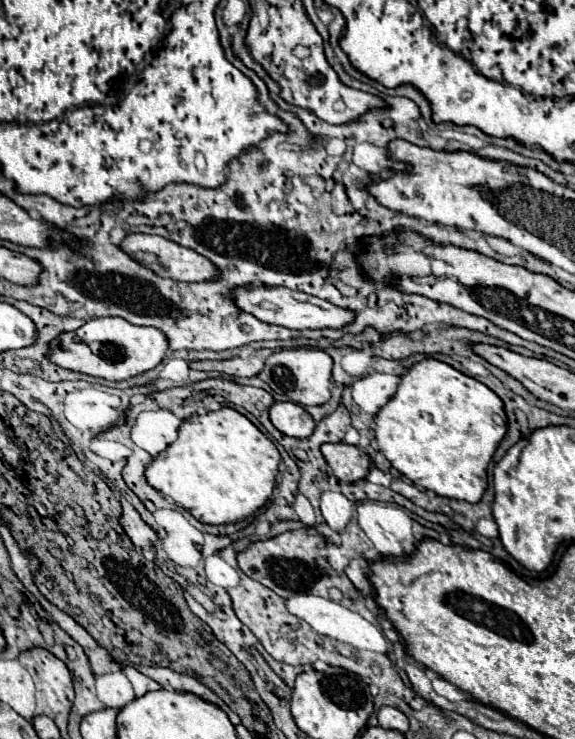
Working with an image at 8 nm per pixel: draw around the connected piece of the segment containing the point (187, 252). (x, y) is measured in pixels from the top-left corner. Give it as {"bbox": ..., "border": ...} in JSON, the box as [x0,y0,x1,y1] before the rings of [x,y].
{"bbox":[120,235,220,281],"border":[[[126,235],[126,239],[120,245],[126,253],[132,253],[132,257],[136,257],[136,261],[140,261],[142,265],[148,265],[148,269],[152,269],[154,273],[158,273],[160,277],[170,277],[176,281],[216,281],[220,275],[220,269],[208,261],[206,257],[198,255],[196,251],[182,247],[174,241],[168,241],[164,237],[156,237],[156,235]]]}

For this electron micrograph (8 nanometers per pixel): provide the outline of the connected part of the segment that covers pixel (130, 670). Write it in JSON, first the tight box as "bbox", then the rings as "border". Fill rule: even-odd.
{"bbox":[124,665,162,697],"border":[[[126,665],[126,667],[124,667],[124,675],[130,679],[130,683],[132,683],[132,687],[134,687],[134,693],[136,693],[138,697],[146,695],[148,691],[162,689],[160,683],[156,683],[154,679],[150,679],[150,677],[146,677],[146,675],[142,675],[142,673],[138,673],[132,665]]]}

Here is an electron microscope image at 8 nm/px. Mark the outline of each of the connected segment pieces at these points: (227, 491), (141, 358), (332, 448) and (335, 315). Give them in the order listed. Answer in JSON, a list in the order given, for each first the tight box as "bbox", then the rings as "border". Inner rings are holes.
[{"bbox":[146,407,280,525],"border":[[[222,407],[220,411],[186,419],[178,429],[178,439],[164,453],[152,459],[152,465],[146,469],[146,481],[160,495],[170,497],[176,505],[184,507],[200,523],[224,525],[248,519],[266,505],[276,485],[278,463],[280,453],[276,445],[242,413],[232,407]]]},{"bbox":[52,317,168,381],"border":[[[120,317],[90,319],[76,333],[64,333],[64,337],[60,337],[56,345],[52,345],[52,363],[70,371],[104,377],[108,381],[124,381],[142,375],[160,365],[166,355],[168,355],[168,337],[160,329],[138,327]],[[88,343],[100,343],[100,351],[94,353]]]},{"bbox":[322,443,370,483],"border":[[[324,443],[322,455],[330,465],[330,469],[334,471],[334,475],[338,477],[338,481],[354,483],[364,479],[370,471],[370,457],[354,445]]]},{"bbox":[234,287,356,329],"border":[[[244,287],[244,289],[236,289],[234,291],[236,297],[236,305],[240,305],[240,309],[244,309],[246,313],[256,315],[260,321],[264,323],[272,323],[272,325],[282,325],[288,329],[342,329],[348,323],[352,323],[356,319],[356,313],[352,309],[344,309],[338,305],[332,305],[330,301],[318,299],[314,295],[308,293],[300,293],[300,291],[292,291],[292,289],[284,289],[284,287]]]}]

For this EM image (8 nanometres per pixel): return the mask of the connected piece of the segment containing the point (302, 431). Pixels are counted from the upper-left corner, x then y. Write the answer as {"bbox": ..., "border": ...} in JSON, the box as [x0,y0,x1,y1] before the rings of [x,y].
{"bbox":[270,401,314,439],"border":[[[292,401],[274,403],[270,407],[270,421],[280,433],[288,437],[302,439],[310,437],[314,431],[314,419],[310,417],[310,413],[302,405]]]}

